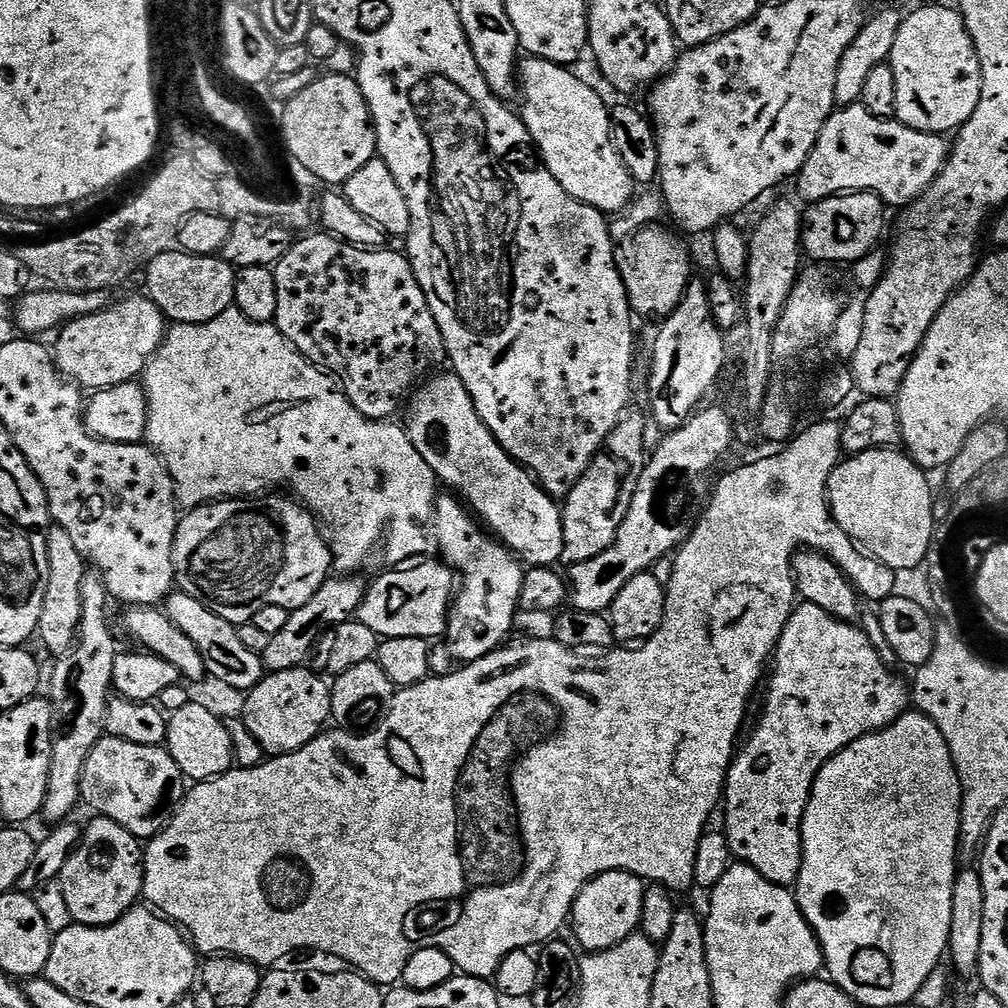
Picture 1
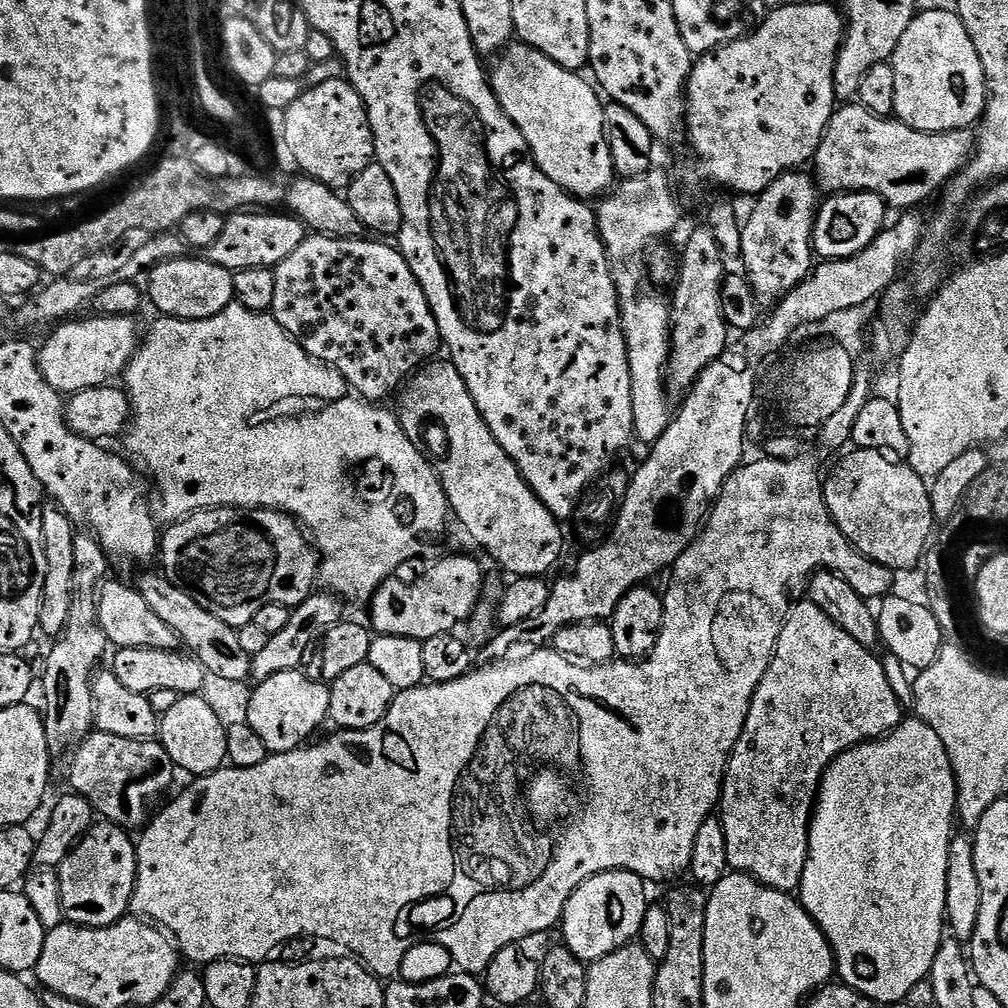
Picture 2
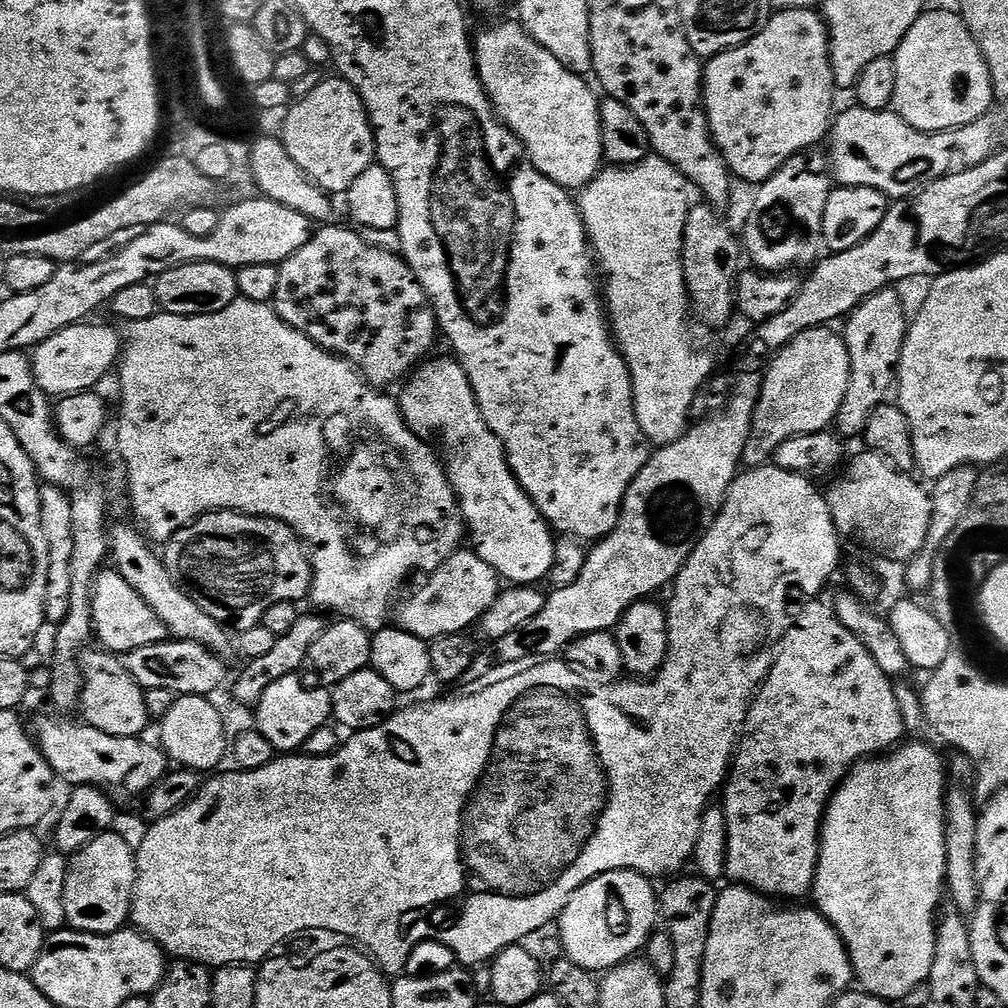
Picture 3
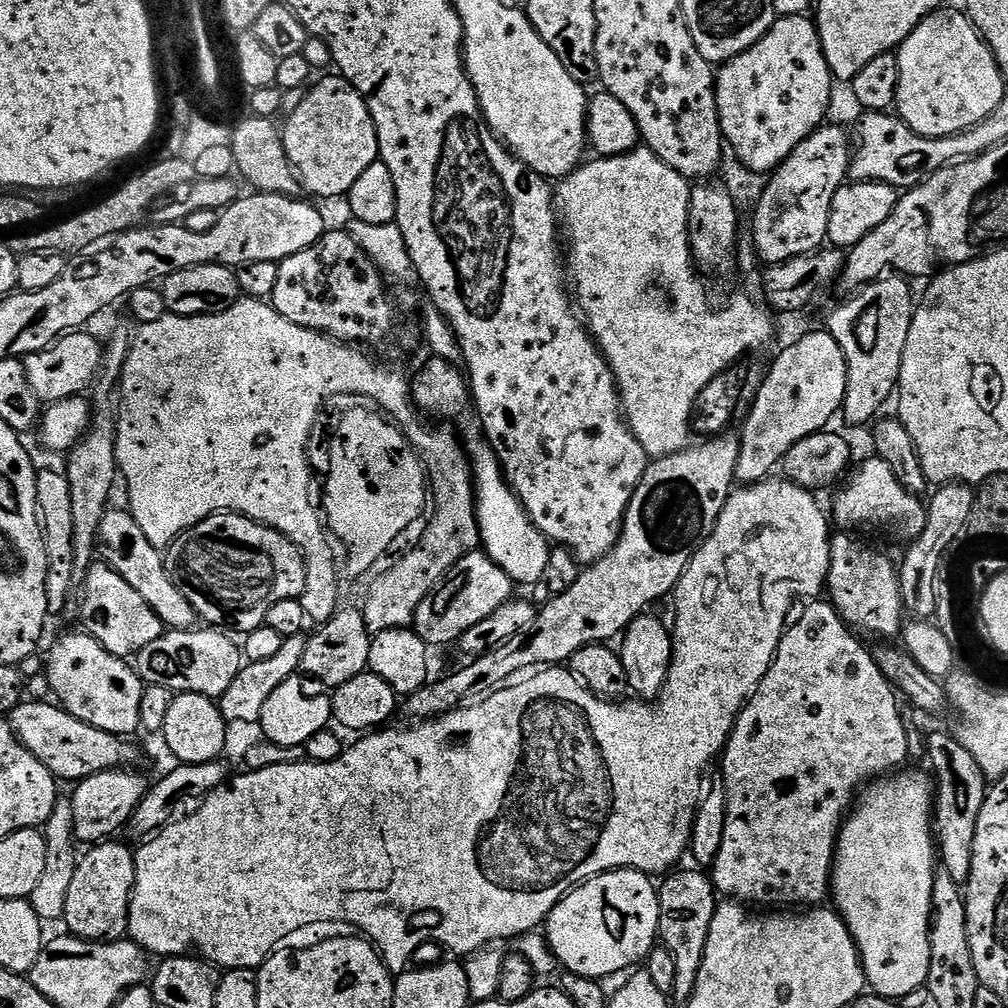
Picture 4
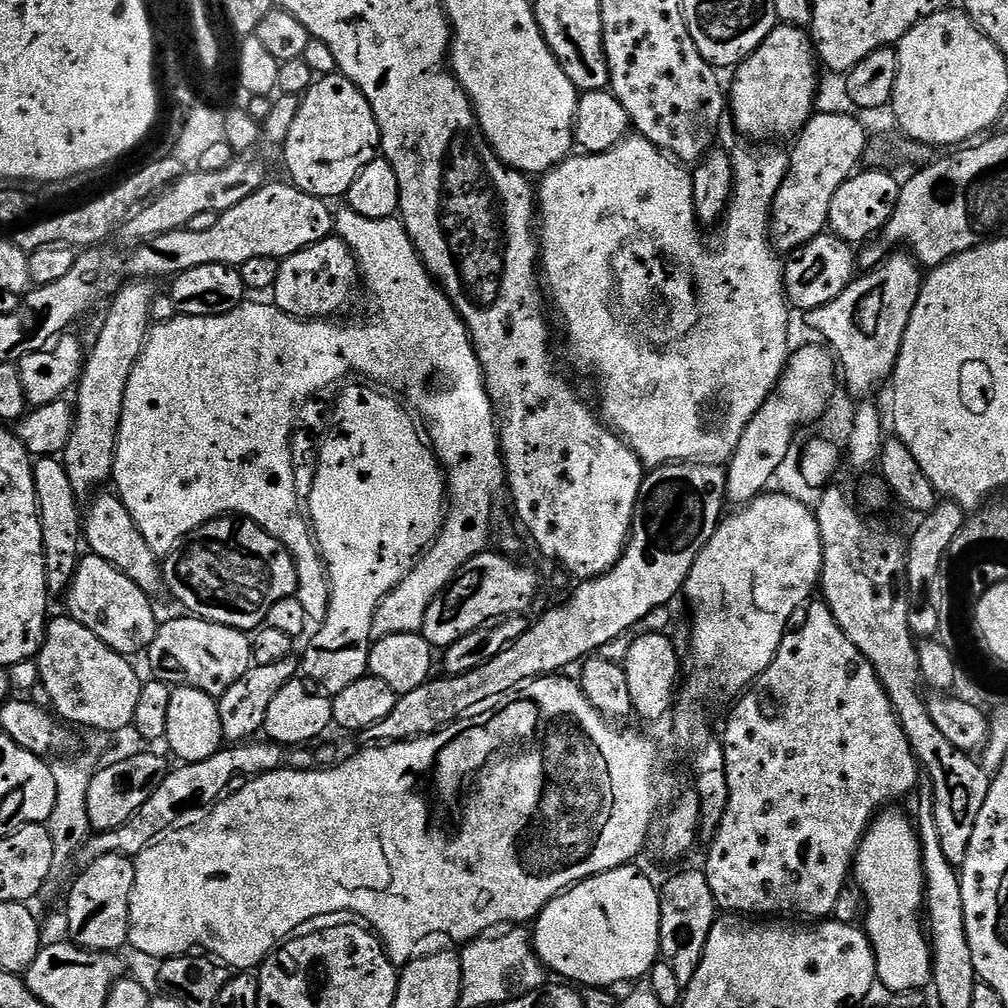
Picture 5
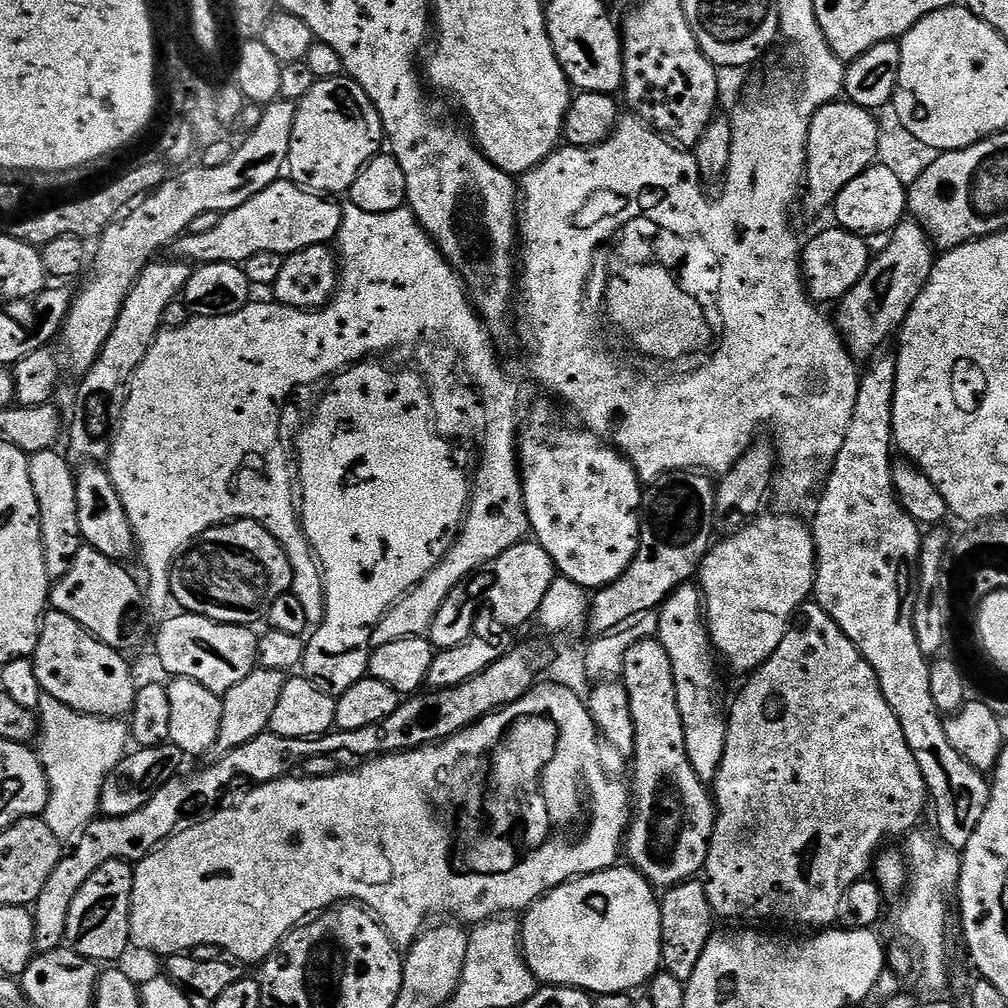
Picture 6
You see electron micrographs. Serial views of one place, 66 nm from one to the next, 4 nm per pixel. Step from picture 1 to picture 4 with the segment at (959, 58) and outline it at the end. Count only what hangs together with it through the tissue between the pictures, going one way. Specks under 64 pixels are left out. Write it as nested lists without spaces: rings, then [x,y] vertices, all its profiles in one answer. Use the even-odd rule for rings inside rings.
[[[944,11],[931,12],[921,20],[900,45],[896,58],[900,73],[894,108],[900,119],[920,136],[955,136],[965,128],[973,128],[998,107],[1006,94],[1006,82],[998,70],[998,62],[988,49],[988,44],[980,37],[980,31],[963,11]]]

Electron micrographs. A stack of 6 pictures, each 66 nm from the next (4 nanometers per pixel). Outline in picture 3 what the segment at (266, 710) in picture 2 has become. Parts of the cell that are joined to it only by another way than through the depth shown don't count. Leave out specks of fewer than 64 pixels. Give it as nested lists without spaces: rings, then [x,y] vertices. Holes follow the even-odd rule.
[[[299,675],[278,678],[274,686],[254,705],[256,728],[275,746],[277,753],[292,754],[300,748],[324,723],[332,720],[332,694],[326,687],[307,688]]]

